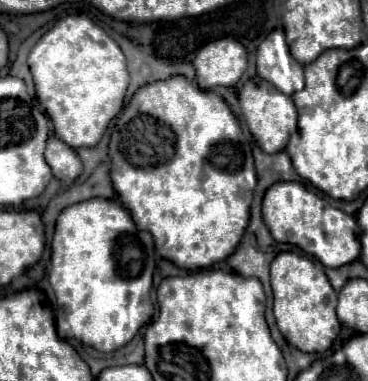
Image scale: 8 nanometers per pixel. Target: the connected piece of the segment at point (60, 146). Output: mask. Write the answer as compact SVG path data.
M49 137L47 149L45 149L45 161L61 183L73 183L83 171L83 165L77 153L57 137Z

